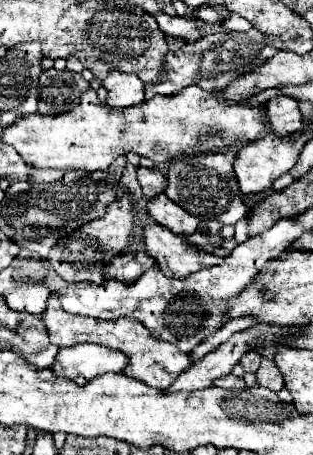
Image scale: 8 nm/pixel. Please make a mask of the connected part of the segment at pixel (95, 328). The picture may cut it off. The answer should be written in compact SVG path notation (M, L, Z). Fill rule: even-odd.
M51 293L49 301L47 301L47 309L39 317L47 325L47 331L49 331L53 345L73 347L79 343L99 343L99 345L105 345L111 349L119 349L131 361L131 367L125 369L125 375L139 379L155 389L167 389L179 377L181 371L187 371L191 367L189 355L181 353L177 347L171 347L171 343L155 339L151 333L147 333L147 327L137 319L119 317L119 319L105 321L105 319L67 313L59 303L57 293Z

